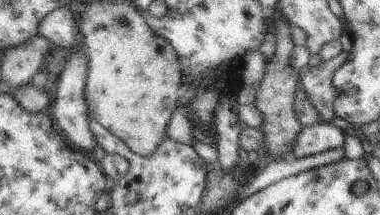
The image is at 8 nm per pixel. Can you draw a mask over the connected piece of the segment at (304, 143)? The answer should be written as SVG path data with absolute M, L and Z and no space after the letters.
M323 121L311 127L303 127L293 158L317 155L329 149L343 147L345 134L346 131L341 128Z

